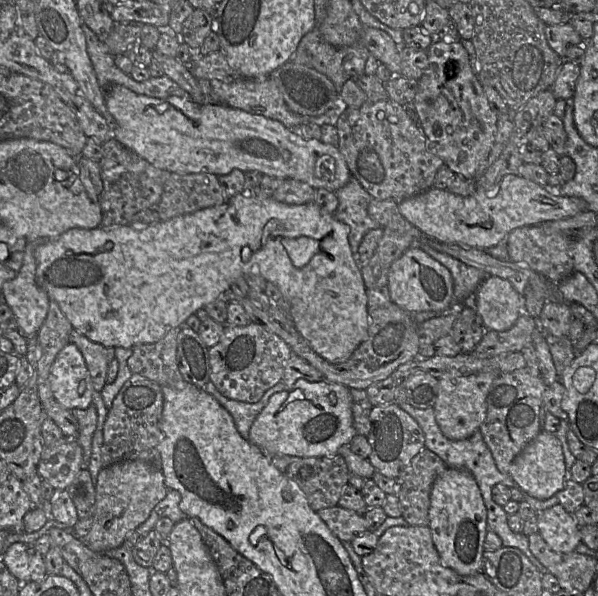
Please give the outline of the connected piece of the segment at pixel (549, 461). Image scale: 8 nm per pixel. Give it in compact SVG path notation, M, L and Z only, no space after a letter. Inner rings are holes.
M541 430L512 461L509 474L521 490L539 500L546 500L562 490L566 481L565 458L555 434Z

